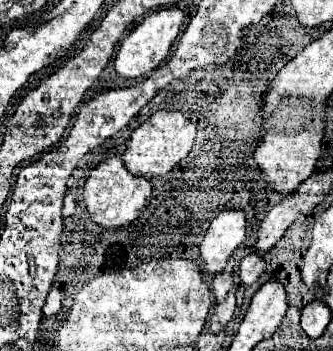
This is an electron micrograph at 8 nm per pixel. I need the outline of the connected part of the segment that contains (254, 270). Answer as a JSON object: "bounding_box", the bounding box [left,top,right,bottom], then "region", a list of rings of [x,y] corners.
{"bounding_box":[239,253,265,285],"region":[[[251,253],[247,257],[241,259],[241,265],[239,265],[239,279],[243,285],[251,285],[259,279],[259,275],[263,273],[265,269],[265,261],[257,255],[257,253]]]}

